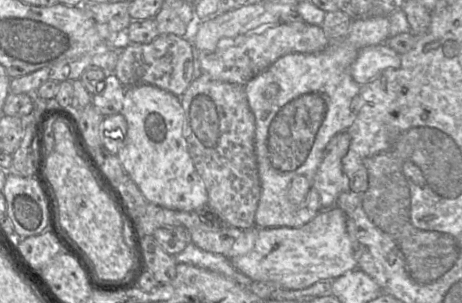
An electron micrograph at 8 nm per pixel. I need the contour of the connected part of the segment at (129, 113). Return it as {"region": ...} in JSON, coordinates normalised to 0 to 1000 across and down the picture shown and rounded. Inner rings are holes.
{"region":[[[331,281],[271,287],[260,373],[275,399],[275,439],[253,518],[314,657],[361,690],[400,700],[448,680],[448,624],[422,558],[398,455],[398,363],[390,320]]]}

